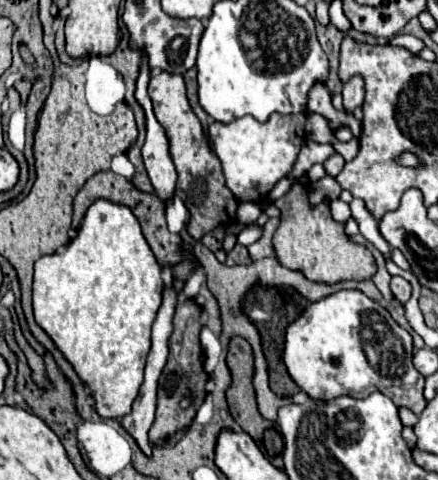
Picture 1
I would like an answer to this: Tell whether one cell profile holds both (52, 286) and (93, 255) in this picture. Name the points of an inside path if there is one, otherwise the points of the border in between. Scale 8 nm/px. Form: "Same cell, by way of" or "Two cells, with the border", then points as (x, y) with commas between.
Same cell, by way of (67, 289), (97, 265)

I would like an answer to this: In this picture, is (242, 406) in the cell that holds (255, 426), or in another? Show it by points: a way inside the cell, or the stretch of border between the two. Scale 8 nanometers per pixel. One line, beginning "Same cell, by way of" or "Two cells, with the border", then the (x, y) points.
Same cell, by way of (250, 416)

